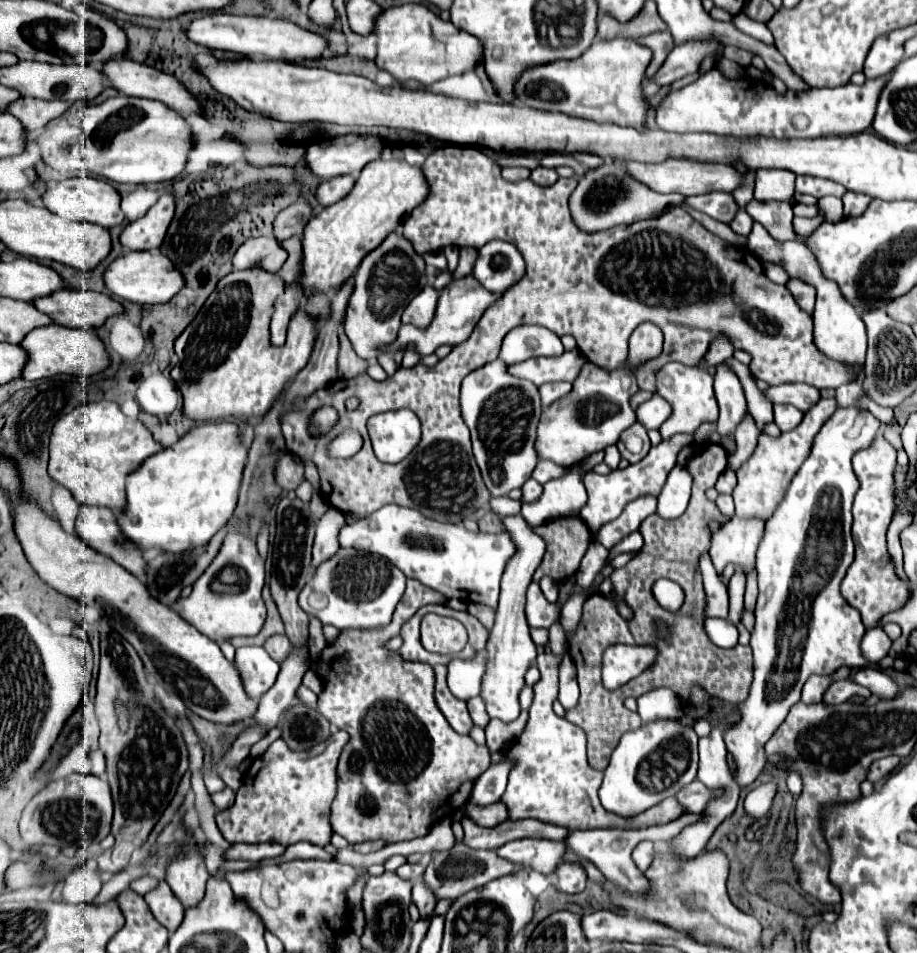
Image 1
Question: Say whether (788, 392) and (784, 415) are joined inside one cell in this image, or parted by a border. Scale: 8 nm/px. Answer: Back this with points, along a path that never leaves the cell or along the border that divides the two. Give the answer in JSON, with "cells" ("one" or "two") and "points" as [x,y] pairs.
{"cells":"two","points":[[774,404],[789,404],[790,406],[795,406],[798,410],[804,412]]}

